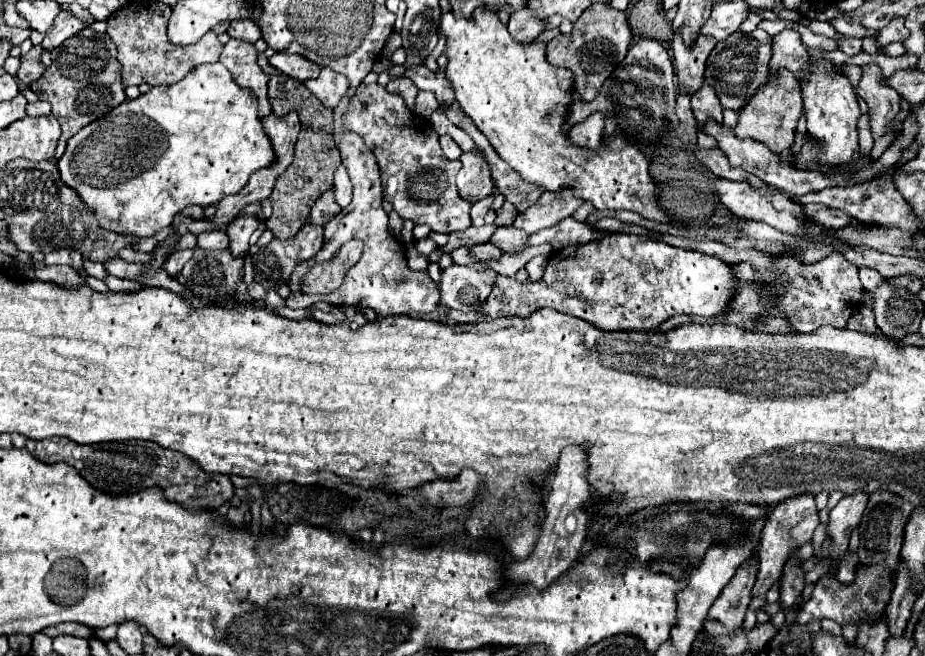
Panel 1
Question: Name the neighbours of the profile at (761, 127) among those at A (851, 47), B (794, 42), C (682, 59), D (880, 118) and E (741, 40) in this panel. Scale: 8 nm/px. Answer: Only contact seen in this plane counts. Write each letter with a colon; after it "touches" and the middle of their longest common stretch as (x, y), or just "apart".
A: apart
B: touches (789, 72)
C: apart
D: apart
E: touches (755, 93)

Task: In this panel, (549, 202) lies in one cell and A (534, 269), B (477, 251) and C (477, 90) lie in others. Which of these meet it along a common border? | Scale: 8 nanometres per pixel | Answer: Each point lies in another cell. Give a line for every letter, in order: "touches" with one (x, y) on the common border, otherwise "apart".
A: apart
B: apart
C: touches (562, 191)

